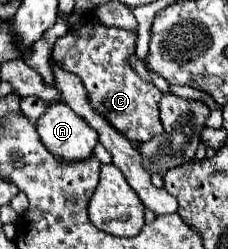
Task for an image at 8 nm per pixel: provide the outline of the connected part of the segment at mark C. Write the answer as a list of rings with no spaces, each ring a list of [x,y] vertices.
[[[95,16],[87,24],[67,36],[61,36],[51,54],[51,62],[61,70],[79,76],[87,90],[87,100],[95,112],[99,112],[117,132],[131,142],[147,142],[163,132],[159,120],[161,92],[151,84],[145,84],[129,66],[127,56],[135,52],[135,34],[121,28],[107,28]]]

